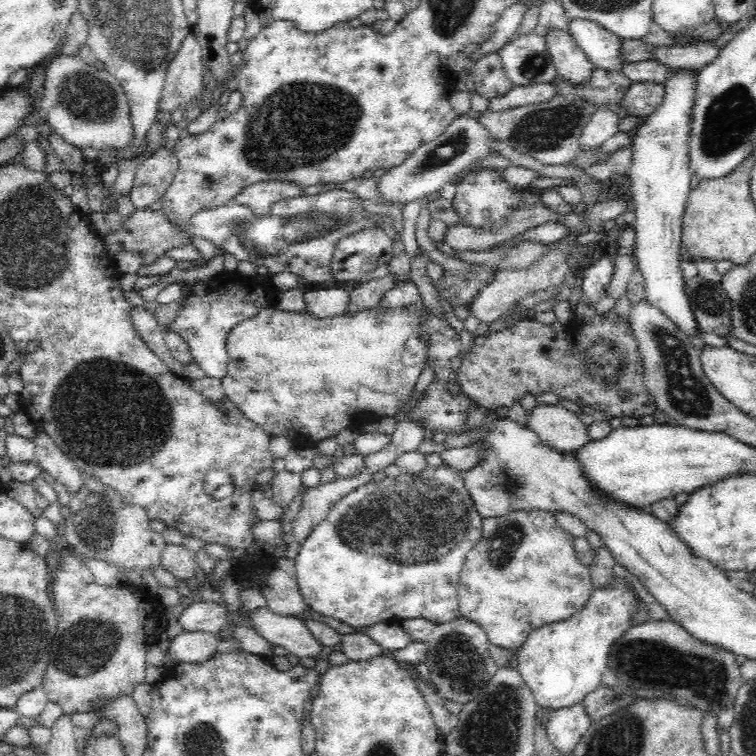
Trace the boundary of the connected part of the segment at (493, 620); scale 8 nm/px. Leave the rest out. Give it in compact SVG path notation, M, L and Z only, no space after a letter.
M544 509L513 510L511 513L507 513L500 518L483 519L482 532L482 538L480 538L478 544L468 552L467 558L464 560L462 572L460 572L458 588L460 600L459 611L460 616L464 617L465 620L470 620L471 622L478 624L480 628L484 630L490 644L506 650L518 650L522 647L522 644L526 641L529 634L534 632L535 629L541 628L546 624L571 618L584 608L584 604L588 602L588 598L590 598L590 595L594 592L595 586L592 584L590 573L588 573L588 567L583 565L579 561L579 557L576 556L575 538L558 525L552 513L544 511Z

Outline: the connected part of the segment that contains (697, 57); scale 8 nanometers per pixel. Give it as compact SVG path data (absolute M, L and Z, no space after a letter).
M702 41L688 46L672 45L671 47L653 46L650 48L650 59L665 64L669 69L695 70L697 73L706 64L710 64L720 52L720 47L710 41Z

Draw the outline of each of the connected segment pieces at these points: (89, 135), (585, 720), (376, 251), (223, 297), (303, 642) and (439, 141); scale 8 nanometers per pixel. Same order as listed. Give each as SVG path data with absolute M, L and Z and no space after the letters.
M58 54L46 68L43 88L40 100L43 120L68 144L76 149L112 149L118 153L131 148L135 139L129 104L113 74L84 63L78 55Z
M582 702L572 707L552 710L546 724L547 736L560 754L572 755L577 741L591 723Z
M368 228L336 242L331 269L334 282L357 281L381 264L388 264L393 255L393 240L381 228Z
M228 274L214 276L208 282L192 284L188 296L182 298L180 312L170 324L163 327L163 331L175 332L189 344L194 362L208 377L223 379L229 363L226 346L228 332L236 324L258 315L261 311L260 306L262 308L270 306L274 298L276 298L276 290L270 286L270 283L258 282L258 278L232 278Z
M267 606L257 608L250 613L251 625L247 627L256 631L273 646L284 647L288 653L299 659L318 659L323 645L316 640L304 625L304 620L274 614Z
M467 115L458 116L448 128L444 129L435 140L424 144L412 155L404 160L400 167L385 172L380 178L378 191L387 202L383 205L404 205L411 201L421 201L424 196L441 191L448 181L456 177L461 171L472 167L479 161L484 161L491 154L496 154L491 142L495 140L491 132L478 119Z

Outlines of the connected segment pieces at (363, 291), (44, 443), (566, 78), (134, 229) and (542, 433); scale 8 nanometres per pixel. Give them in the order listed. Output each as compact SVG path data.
M387 274L384 278L373 279L370 282L361 284L351 291L351 302L348 303L347 313L360 312L361 309L371 309L380 305L382 296L386 295L392 288L395 288L397 278L392 274Z
M39 428L36 429L33 443L39 466L62 484L63 488L67 488L69 494L74 494L81 487L84 475L48 434Z
M550 30L545 36L557 78L572 86L586 86L594 67L569 32Z
M150 208L136 209L136 212L130 218L126 218L123 226L117 232L102 237L107 253L111 256L122 249L138 251L144 258L144 266L146 266L156 262L158 254L172 250L172 248L180 247L183 244L191 243L190 236L184 236L179 229L176 230L166 219L167 216L165 216L162 209L157 212L150 210Z
M536 404L529 412L527 427L553 451L576 451L588 443L587 426L576 413L558 404Z

